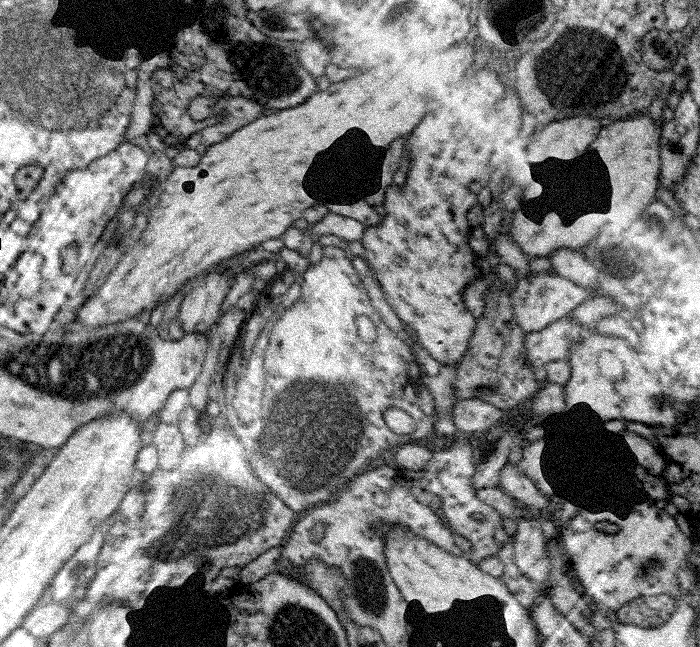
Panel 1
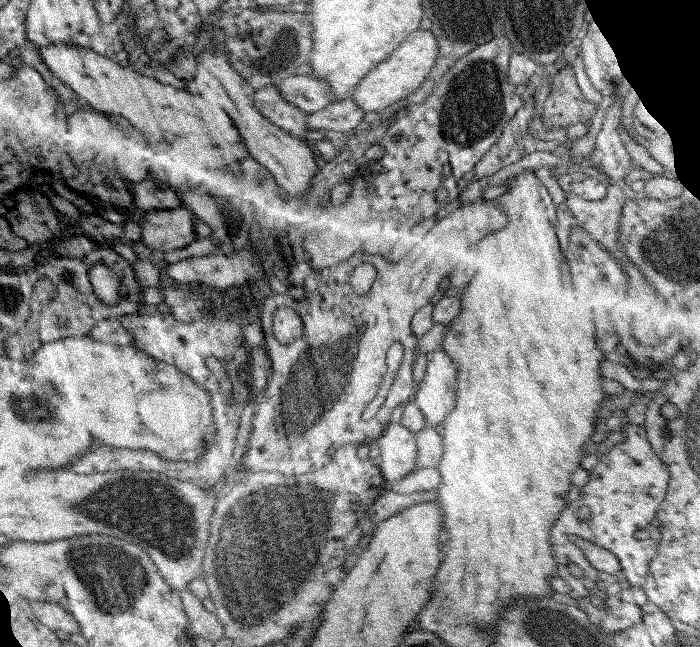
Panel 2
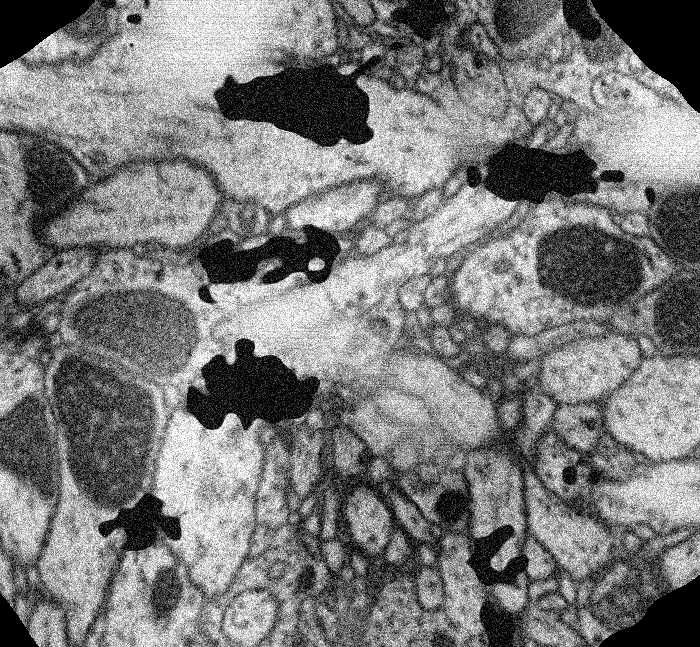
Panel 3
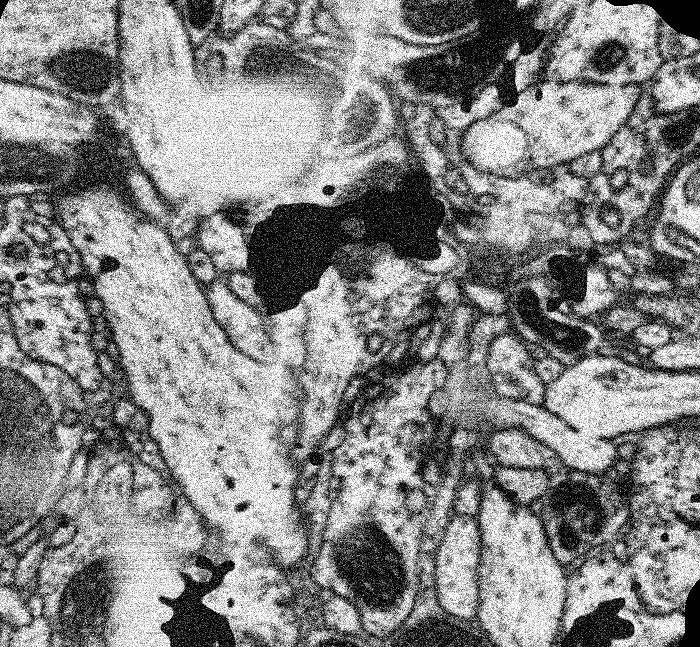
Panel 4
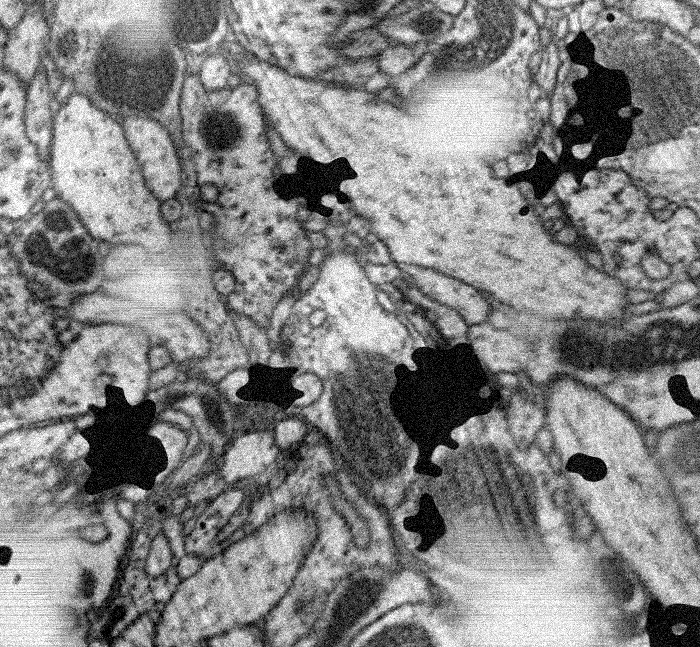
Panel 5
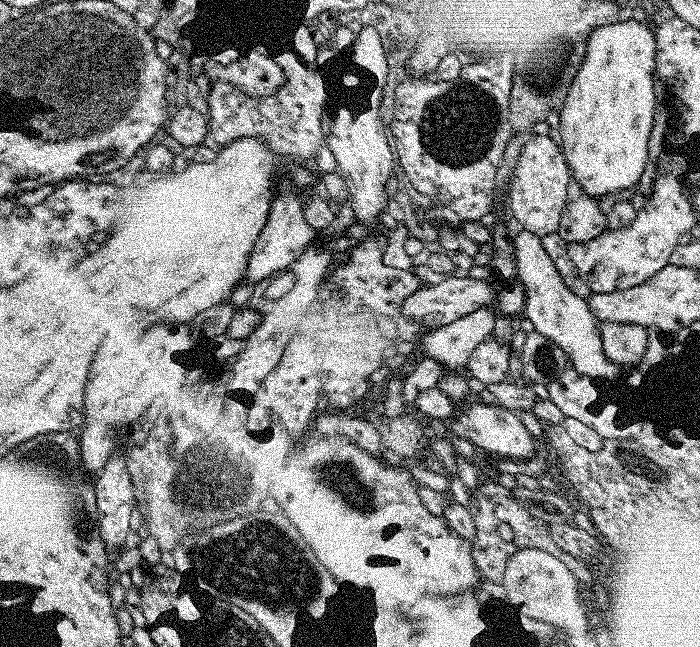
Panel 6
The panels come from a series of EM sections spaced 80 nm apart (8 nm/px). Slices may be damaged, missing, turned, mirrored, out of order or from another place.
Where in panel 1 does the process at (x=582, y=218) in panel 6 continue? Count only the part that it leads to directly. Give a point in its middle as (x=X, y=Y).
(x=571, y=266)

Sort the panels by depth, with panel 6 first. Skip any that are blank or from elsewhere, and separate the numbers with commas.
6, 3, 2, 4, 5, 1

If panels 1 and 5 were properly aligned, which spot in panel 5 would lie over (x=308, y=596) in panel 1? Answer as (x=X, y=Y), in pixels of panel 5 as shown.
(x=377, y=622)

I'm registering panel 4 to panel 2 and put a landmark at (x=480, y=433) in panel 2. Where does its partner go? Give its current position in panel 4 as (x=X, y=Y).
(x=175, y=306)

